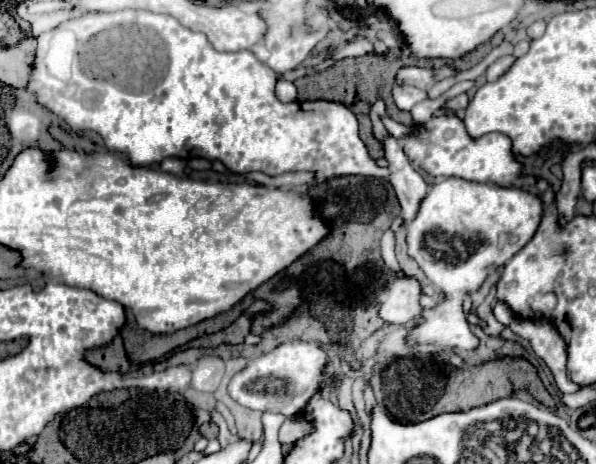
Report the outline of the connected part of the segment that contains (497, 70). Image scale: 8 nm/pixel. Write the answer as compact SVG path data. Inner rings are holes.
M508 55L508 57L500 57L500 59L496 59L488 69L486 69L486 79L488 81L498 81L510 67L512 67L512 63L516 61L516 57L514 55Z

